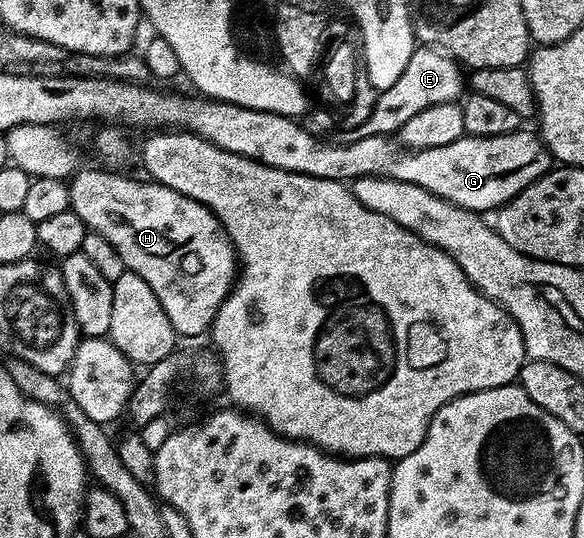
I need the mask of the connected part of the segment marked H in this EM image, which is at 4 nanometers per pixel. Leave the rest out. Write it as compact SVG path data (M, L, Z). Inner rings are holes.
M99 168L76 171L70 177L70 211L75 212L81 222L85 222L88 230L101 234L101 238L105 238L105 242L109 242L109 246L113 246L113 250L121 254L121 262L126 271L149 282L149 290L157 294L161 310L169 314L169 322L180 337L199 336L202 332L204 335L237 279L235 247L231 245L227 232L216 216L201 202L164 184L148 182L146 179L134 180L131 176L122 176L119 173L122 171Z

